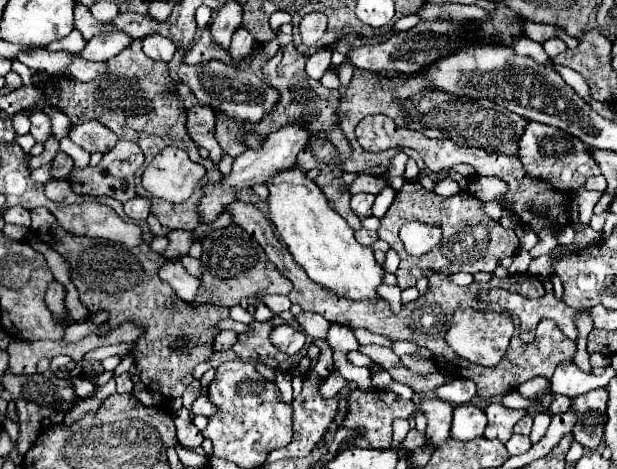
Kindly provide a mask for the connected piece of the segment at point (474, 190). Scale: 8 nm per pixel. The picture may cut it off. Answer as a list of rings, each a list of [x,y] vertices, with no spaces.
[[[477,177],[469,183],[469,193],[481,201],[497,201],[507,191],[505,187],[497,177]]]

